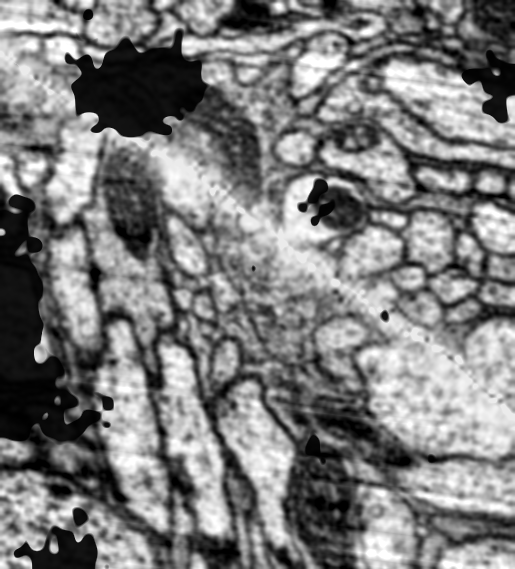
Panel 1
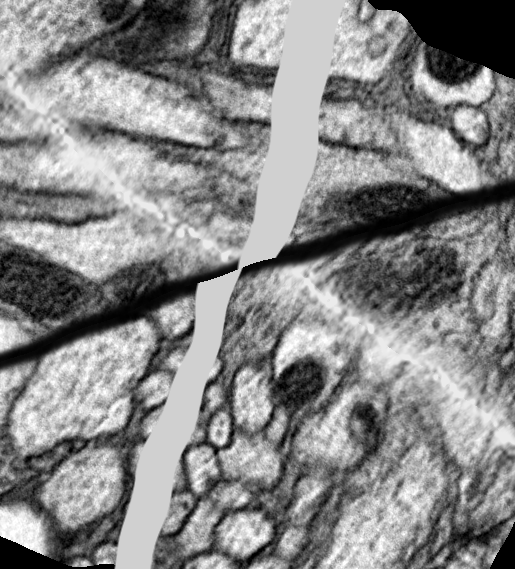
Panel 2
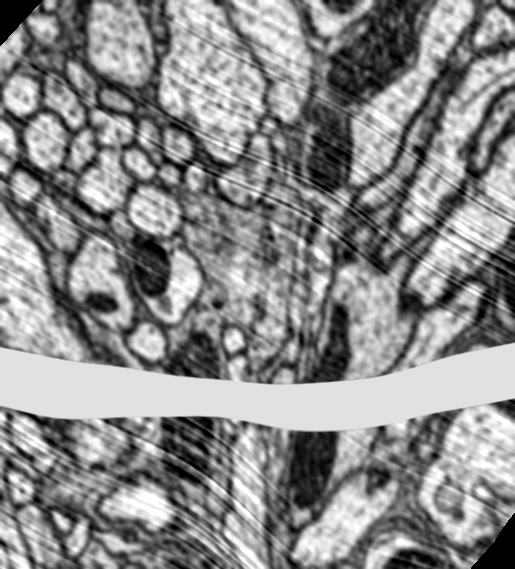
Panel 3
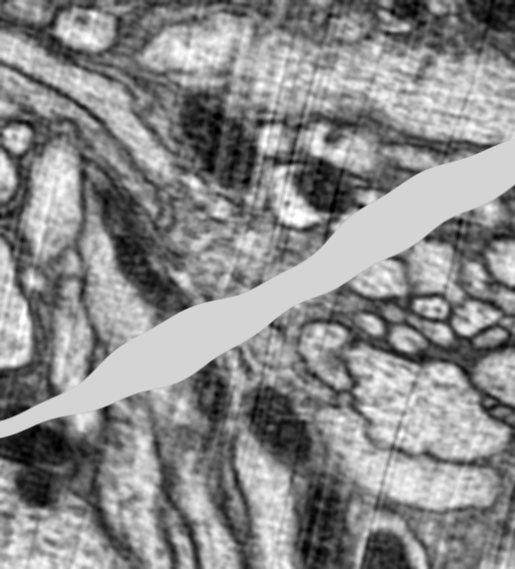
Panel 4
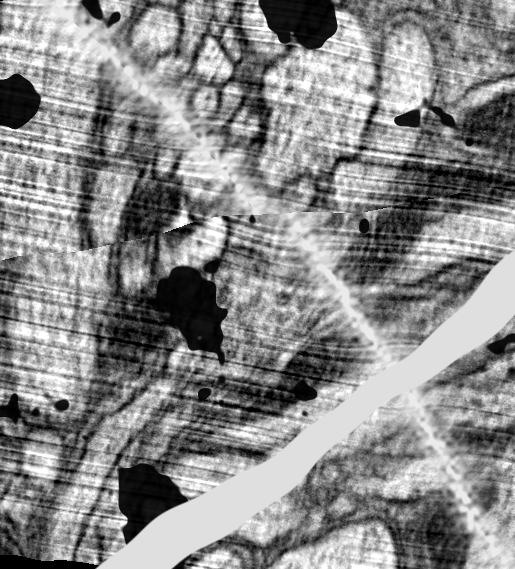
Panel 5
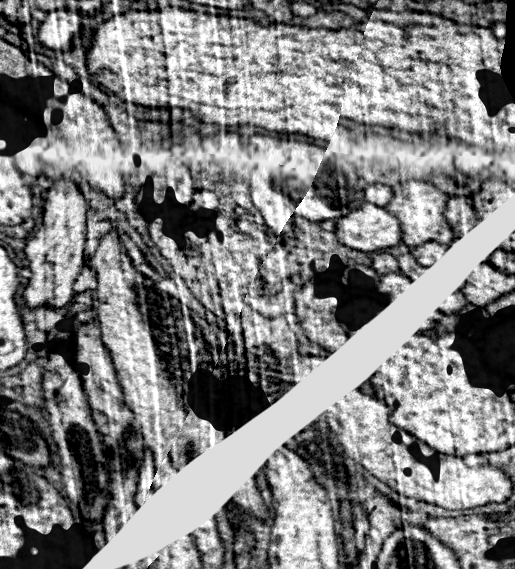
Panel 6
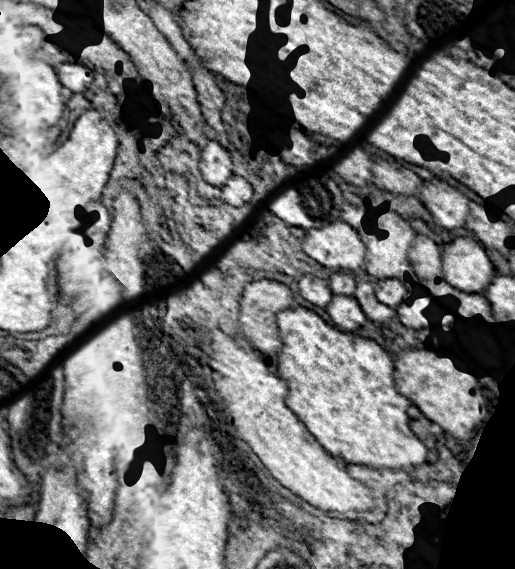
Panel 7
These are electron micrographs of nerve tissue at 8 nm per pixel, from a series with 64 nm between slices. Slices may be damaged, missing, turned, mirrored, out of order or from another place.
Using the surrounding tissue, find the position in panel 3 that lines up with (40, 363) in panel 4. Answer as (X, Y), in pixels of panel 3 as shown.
(475, 337)

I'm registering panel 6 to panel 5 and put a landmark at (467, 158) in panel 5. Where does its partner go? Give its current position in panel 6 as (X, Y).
(378, 542)

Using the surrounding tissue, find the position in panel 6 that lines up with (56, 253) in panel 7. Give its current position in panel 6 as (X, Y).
(11, 290)

